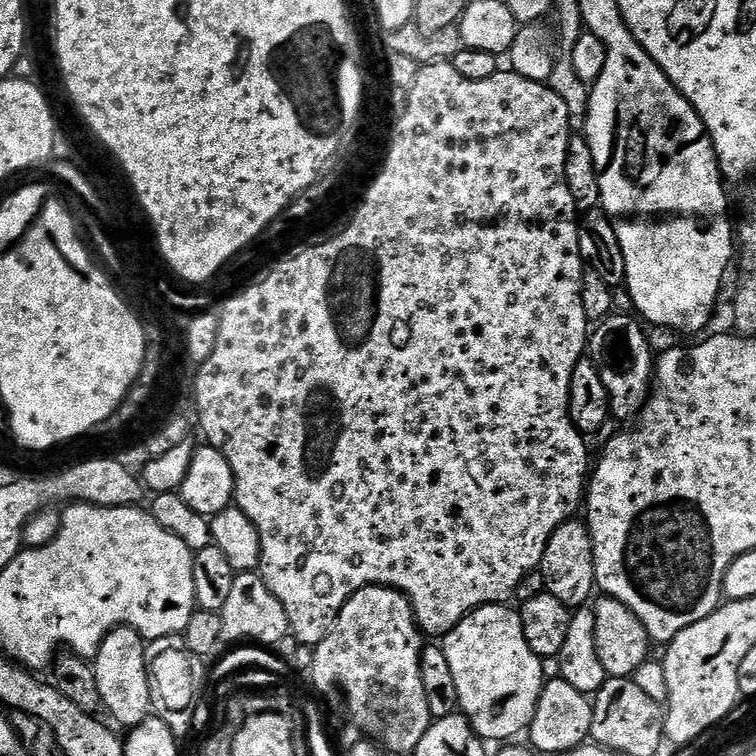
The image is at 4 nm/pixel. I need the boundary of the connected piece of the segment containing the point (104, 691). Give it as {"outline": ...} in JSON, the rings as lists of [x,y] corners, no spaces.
{"outline":[[[116,627],[103,639],[102,646],[92,660],[96,686],[100,692],[102,706],[125,728],[133,728],[149,719],[152,695],[149,692],[148,671],[145,666],[147,648],[140,632],[132,627]]]}

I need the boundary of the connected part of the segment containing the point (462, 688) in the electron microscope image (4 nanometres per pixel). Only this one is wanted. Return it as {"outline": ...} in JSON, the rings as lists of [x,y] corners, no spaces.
{"outline":[[[487,604],[481,608],[476,608],[466,618],[462,618],[462,622],[458,622],[458,626],[454,626],[454,630],[443,637],[442,647],[446,654],[447,660],[450,662],[450,671],[454,674],[454,683],[458,686],[458,698],[460,699],[460,712],[467,718],[472,729],[475,730],[477,736],[485,742],[491,740],[504,740],[500,742],[508,742],[511,736],[516,736],[519,732],[527,733],[532,727],[532,719],[536,713],[538,706],[538,698],[541,690],[544,689],[546,683],[542,674],[542,666],[540,665],[540,657],[534,654],[534,650],[530,650],[530,646],[526,642],[526,634],[522,634],[522,618],[519,611],[515,607],[508,604]]]}

